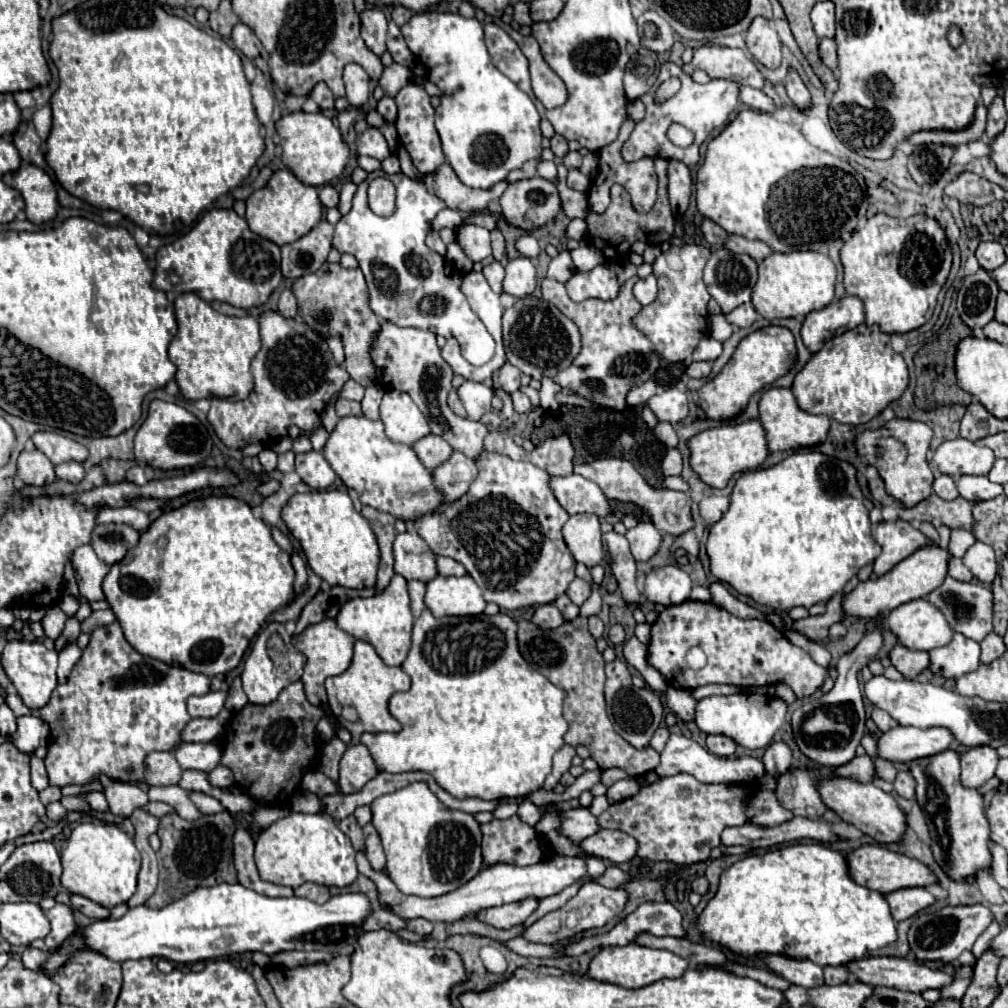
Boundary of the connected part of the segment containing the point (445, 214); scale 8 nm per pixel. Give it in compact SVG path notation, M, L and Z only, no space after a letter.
M444 208L438 212L438 216L432 222L434 230L442 230L442 228L452 228L456 230L462 224L462 212L452 210L452 208Z

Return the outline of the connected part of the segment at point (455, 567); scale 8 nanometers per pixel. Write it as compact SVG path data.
M438 556L436 564L438 564L438 574L440 576L464 576L466 574L466 568L460 562L456 562L452 558L446 558L446 556Z

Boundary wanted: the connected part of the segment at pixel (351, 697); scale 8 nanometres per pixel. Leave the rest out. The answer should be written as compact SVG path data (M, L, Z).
M358 640L354 644L354 658L348 670L340 676L326 680L328 706L334 718L352 734L352 742L358 742L364 732L400 732L402 724L388 712L388 700L396 692L406 692L410 688L410 678L402 668L390 668L376 654L374 646Z

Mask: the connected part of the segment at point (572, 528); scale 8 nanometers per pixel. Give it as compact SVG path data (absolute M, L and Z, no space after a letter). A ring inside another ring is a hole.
M574 514L562 528L566 546L570 548L576 562L586 564L588 568L604 560L600 520L594 514Z

